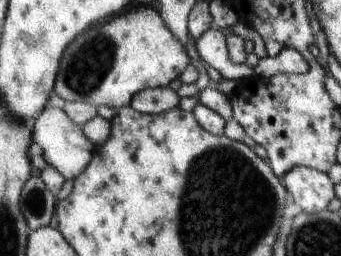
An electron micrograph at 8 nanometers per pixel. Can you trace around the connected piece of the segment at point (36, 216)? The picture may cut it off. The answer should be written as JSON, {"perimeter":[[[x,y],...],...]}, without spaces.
{"perimeter":[[[37,172],[24,183],[19,209],[23,212],[29,231],[50,224],[50,218],[55,213],[56,201],[55,195],[48,190]]]}

